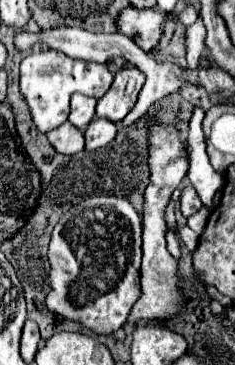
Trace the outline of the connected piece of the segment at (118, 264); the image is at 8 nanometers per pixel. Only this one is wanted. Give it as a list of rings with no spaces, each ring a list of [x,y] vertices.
[[[88,197],[82,203],[66,211],[58,225],[54,227],[48,259],[50,259],[50,285],[52,291],[46,297],[48,309],[70,319],[78,321],[82,327],[92,329],[94,333],[116,333],[128,319],[132,305],[140,297],[140,257],[142,257],[142,221],[134,211],[130,201],[122,197]]]

